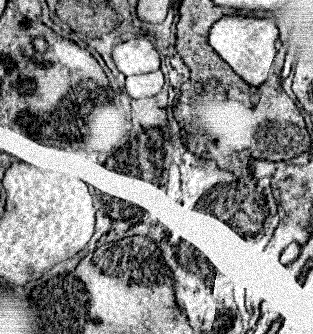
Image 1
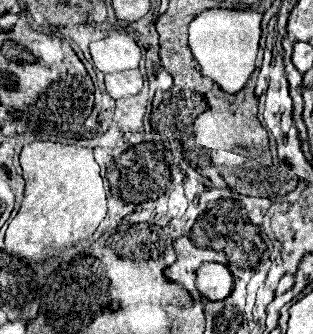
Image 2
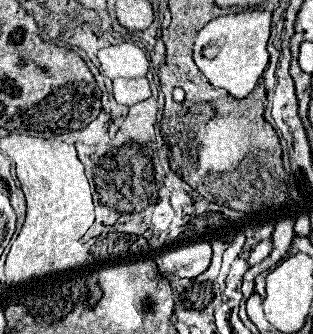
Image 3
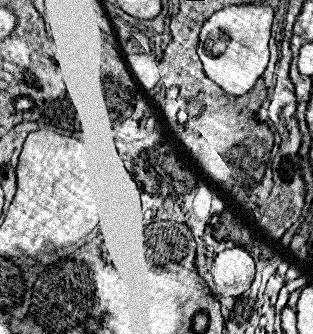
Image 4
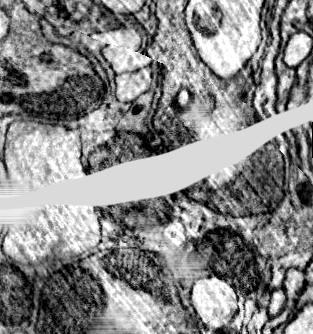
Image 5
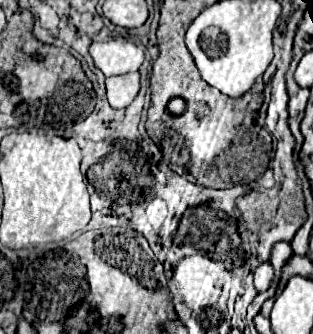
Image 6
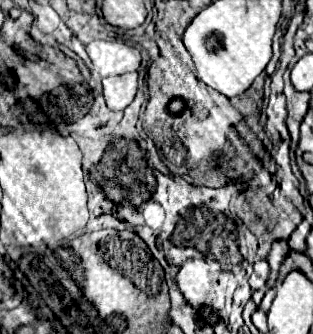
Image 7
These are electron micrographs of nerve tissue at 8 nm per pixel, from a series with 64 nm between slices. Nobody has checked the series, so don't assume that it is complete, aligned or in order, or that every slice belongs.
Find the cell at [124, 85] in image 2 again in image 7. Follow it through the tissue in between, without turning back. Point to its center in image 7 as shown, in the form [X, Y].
[119, 91]

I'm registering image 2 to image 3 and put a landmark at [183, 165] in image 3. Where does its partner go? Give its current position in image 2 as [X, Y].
[194, 161]

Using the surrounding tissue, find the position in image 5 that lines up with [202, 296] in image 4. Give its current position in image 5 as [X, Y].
[183, 322]

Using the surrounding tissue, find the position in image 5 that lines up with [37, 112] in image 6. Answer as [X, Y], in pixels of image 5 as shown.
[41, 102]

